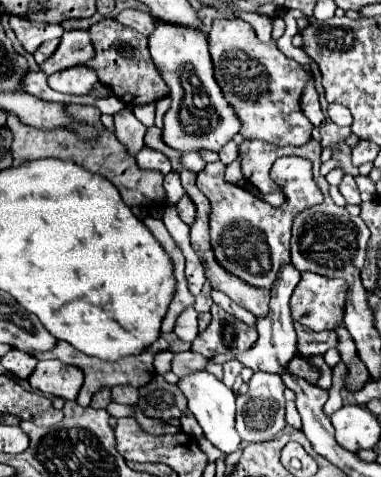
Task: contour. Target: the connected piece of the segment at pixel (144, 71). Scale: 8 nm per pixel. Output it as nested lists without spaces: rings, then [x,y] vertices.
[[[106,17],[98,23],[94,23],[90,29],[90,37],[96,49],[96,57],[90,59],[86,65],[94,67],[98,73],[98,81],[112,89],[112,93],[122,99],[124,105],[136,107],[146,103],[156,103],[158,99],[164,99],[168,95],[168,87],[164,79],[158,75],[150,53],[148,53],[148,39],[142,37],[142,33],[134,31],[132,27],[126,27],[118,23],[112,17]]]

